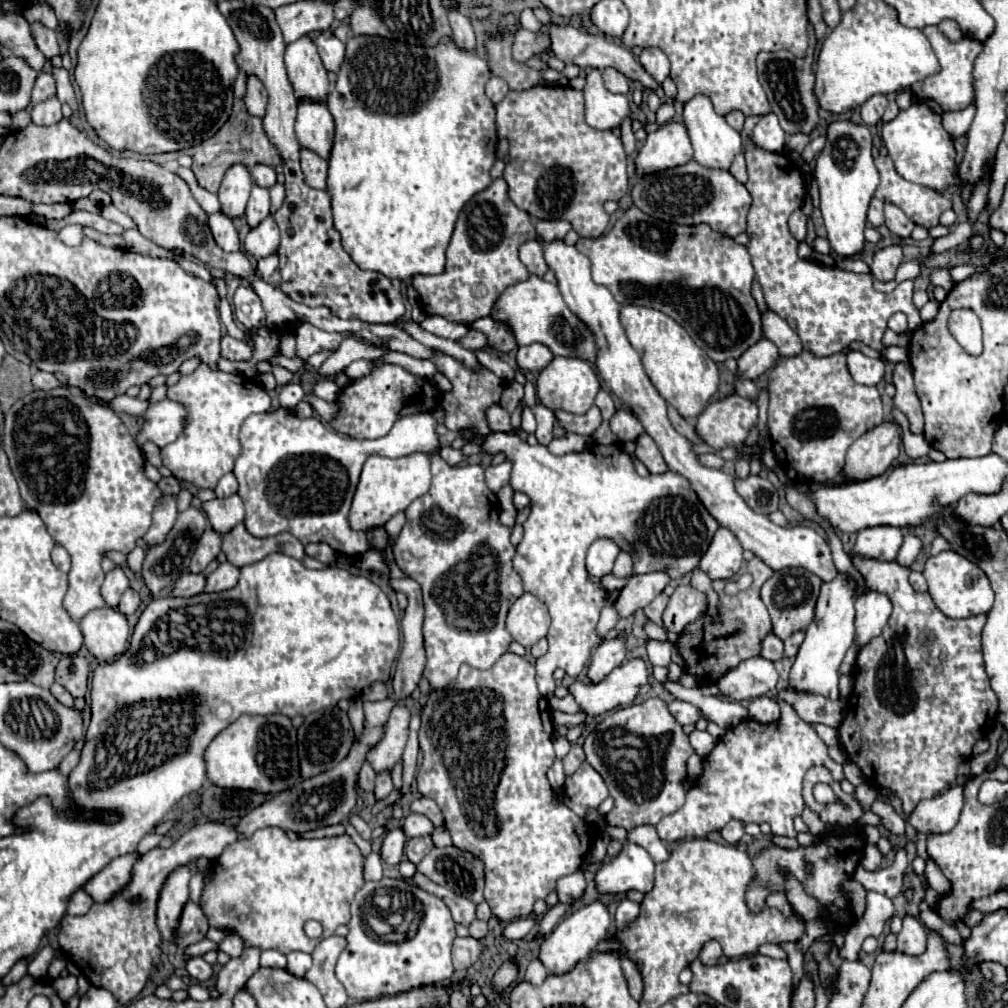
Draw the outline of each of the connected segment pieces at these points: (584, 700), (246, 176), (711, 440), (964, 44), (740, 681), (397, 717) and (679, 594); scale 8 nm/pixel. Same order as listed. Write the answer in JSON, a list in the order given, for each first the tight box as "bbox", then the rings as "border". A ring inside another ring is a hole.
[{"bbox":[570,659,648,715],"border":[[[634,659],[618,669],[614,669],[600,685],[592,683],[572,683],[570,693],[574,695],[580,711],[586,715],[604,715],[616,707],[632,705],[636,693],[646,685],[648,667],[644,661]]]},{"bbox":[218,165,254,219],"border":[[[244,165],[230,167],[224,175],[224,181],[222,181],[222,187],[218,193],[218,199],[222,203],[220,211],[230,219],[242,217],[252,185],[254,185],[254,181]]]},{"bbox":[696,393,758,449],"border":[[[738,393],[710,403],[698,417],[696,431],[714,449],[738,447],[758,423],[758,403]]]},{"bbox":[912,27,982,111],"border":[[[924,27],[922,33],[930,39],[932,49],[936,51],[938,61],[942,65],[942,71],[938,75],[926,77],[924,81],[912,85],[914,97],[918,101],[924,101],[924,97],[932,99],[932,101],[936,101],[942,107],[942,111],[960,111],[960,109],[966,109],[974,101],[974,77],[972,77],[972,69],[974,69],[974,59],[982,51],[982,43],[976,41],[976,39],[972,39],[972,37],[964,37],[962,41],[952,43],[952,41],[948,41],[940,33],[938,27]]]},{"bbox":[716,655,778,701],"border":[[[758,655],[742,661],[736,669],[720,677],[716,681],[716,687],[726,699],[742,701],[774,691],[776,683],[778,683],[778,671],[774,669],[774,663]]]},{"bbox":[366,703,410,773],"border":[[[398,703],[392,709],[390,719],[384,727],[382,741],[376,747],[372,747],[366,757],[376,773],[384,773],[384,769],[392,771],[394,765],[402,761],[402,753],[408,741],[408,723],[410,723],[410,711],[406,709],[406,705]]]},{"bbox":[664,585,708,633],"border":[[[678,585],[664,609],[664,629],[672,633],[682,633],[688,623],[696,621],[706,611],[706,607],[708,599],[704,593],[700,593],[692,585]]]}]

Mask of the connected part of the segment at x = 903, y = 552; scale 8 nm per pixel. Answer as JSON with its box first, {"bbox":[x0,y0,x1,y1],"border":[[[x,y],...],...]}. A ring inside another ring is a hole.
{"bbox":[896,533,922,567],"border":[[[906,533],[906,535],[904,535],[904,543],[902,543],[902,547],[900,547],[900,553],[898,553],[896,561],[898,561],[900,565],[904,565],[904,567],[910,567],[910,565],[914,563],[916,555],[920,553],[920,547],[922,547],[920,539]]]}

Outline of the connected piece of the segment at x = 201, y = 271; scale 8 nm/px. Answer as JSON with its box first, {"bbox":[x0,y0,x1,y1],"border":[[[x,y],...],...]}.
{"bbox":[174,256,212,281],"border":[[[183,256],[176,257],[174,259],[176,263],[178,263],[187,273],[194,275],[196,277],[200,277],[205,281],[210,281],[212,278],[211,273],[206,267],[195,260],[191,260],[189,258],[185,258]]]}

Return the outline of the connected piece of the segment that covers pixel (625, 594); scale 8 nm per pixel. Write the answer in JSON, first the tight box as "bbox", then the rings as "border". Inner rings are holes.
{"bbox":[614,571,670,619],"border":[[[660,571],[646,575],[632,575],[614,603],[618,617],[624,619],[634,615],[638,609],[644,609],[668,583],[670,577]]]}

